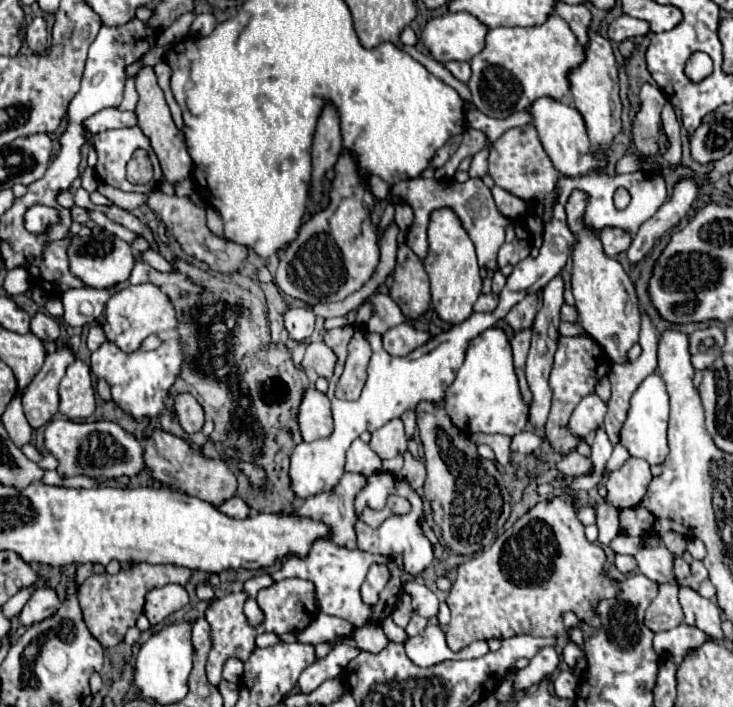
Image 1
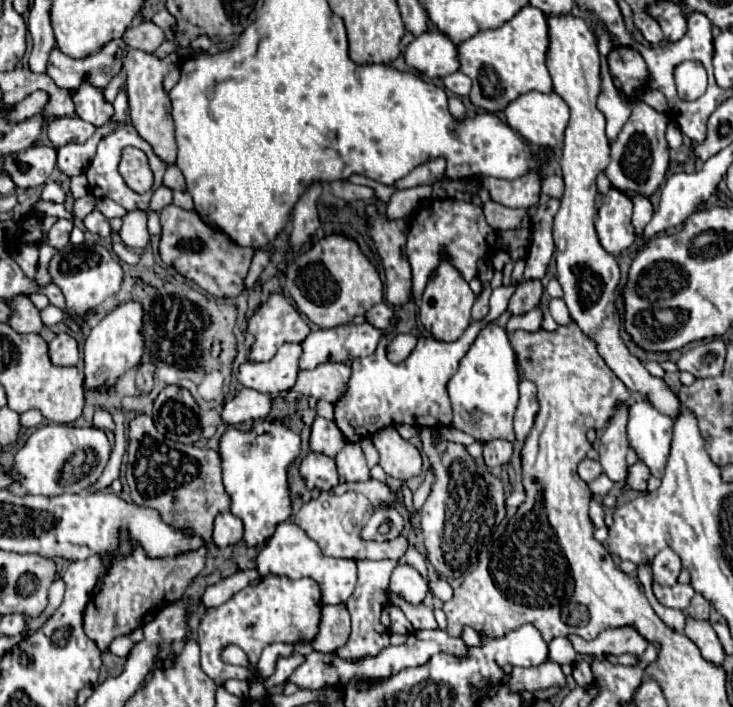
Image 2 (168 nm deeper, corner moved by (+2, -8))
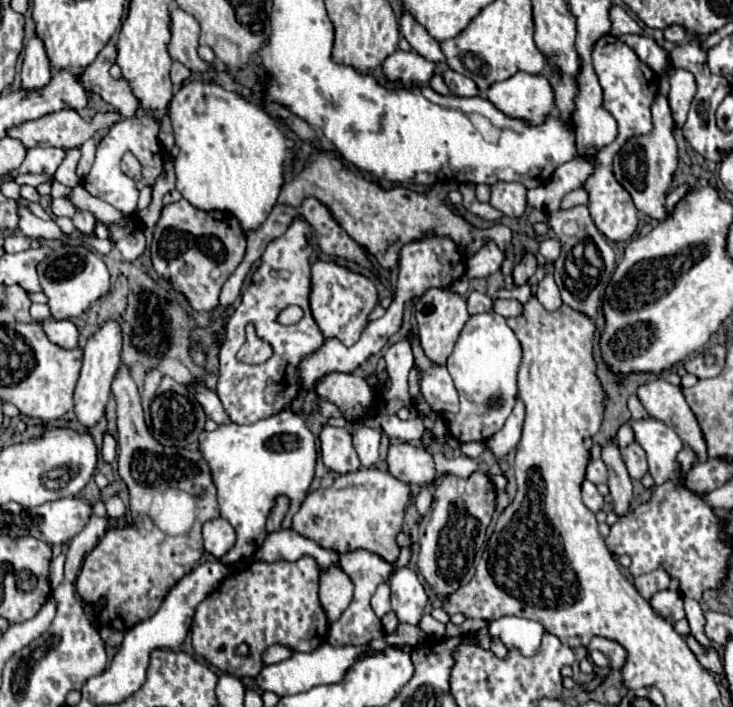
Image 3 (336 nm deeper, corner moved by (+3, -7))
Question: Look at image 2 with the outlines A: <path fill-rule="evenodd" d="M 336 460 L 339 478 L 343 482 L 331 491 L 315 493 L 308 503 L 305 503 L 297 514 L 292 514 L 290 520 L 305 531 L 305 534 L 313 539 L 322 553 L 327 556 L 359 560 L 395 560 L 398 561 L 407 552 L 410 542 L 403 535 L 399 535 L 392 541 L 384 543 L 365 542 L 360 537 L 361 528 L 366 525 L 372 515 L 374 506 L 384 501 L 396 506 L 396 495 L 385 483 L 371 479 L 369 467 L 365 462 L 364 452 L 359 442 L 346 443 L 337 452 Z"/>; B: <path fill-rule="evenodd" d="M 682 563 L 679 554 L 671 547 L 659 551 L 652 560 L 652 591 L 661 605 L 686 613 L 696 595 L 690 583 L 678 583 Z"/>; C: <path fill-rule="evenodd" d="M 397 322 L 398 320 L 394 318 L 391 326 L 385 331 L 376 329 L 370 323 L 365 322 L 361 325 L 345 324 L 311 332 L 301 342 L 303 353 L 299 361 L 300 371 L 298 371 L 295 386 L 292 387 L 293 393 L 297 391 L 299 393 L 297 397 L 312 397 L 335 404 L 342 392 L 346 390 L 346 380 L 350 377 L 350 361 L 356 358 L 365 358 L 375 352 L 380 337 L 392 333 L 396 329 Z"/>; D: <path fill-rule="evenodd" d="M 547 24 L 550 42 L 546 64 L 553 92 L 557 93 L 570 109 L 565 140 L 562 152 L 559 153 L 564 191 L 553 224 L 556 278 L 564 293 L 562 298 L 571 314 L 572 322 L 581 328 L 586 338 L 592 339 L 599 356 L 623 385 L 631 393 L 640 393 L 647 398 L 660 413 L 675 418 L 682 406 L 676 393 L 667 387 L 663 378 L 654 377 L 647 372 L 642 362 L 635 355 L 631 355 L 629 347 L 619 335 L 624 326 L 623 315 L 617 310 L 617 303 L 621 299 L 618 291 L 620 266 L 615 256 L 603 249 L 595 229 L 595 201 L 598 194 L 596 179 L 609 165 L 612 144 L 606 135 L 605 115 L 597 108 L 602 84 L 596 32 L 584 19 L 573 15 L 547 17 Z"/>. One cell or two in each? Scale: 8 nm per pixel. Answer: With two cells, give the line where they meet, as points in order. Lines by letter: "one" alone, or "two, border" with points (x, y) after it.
A: two, border (370, 478), (364, 481), (343, 481)
B: two, border (652, 580), (656, 580), (663, 585), (678, 583)
C: two, border (348, 363), (345, 361), (327, 360), (320, 362), (314, 367), (304, 367), (300, 370)
D: one

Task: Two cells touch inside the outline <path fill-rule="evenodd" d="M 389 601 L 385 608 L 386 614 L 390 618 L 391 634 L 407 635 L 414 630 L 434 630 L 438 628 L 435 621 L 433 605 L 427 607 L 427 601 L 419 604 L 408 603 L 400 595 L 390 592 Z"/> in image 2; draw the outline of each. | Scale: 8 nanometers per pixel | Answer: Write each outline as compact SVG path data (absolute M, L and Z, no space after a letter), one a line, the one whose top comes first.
M392 592L389 594L389 601L390 604L401 608L405 617L413 625L414 630L434 630L438 628L438 623L433 616L433 605L427 607L427 601L419 604L408 603L408 600Z
M388 604L385 608L386 614L390 618L390 628L388 631L391 634L407 635L414 632L414 627L410 621L405 617L400 607L396 605Z

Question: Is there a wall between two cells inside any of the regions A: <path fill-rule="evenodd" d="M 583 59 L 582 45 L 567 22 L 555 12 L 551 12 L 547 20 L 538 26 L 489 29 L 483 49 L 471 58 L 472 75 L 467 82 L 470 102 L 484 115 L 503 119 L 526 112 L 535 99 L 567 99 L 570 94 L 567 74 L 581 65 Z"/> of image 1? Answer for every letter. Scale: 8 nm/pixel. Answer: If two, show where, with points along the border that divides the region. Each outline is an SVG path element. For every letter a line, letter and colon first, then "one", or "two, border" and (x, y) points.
A: one

